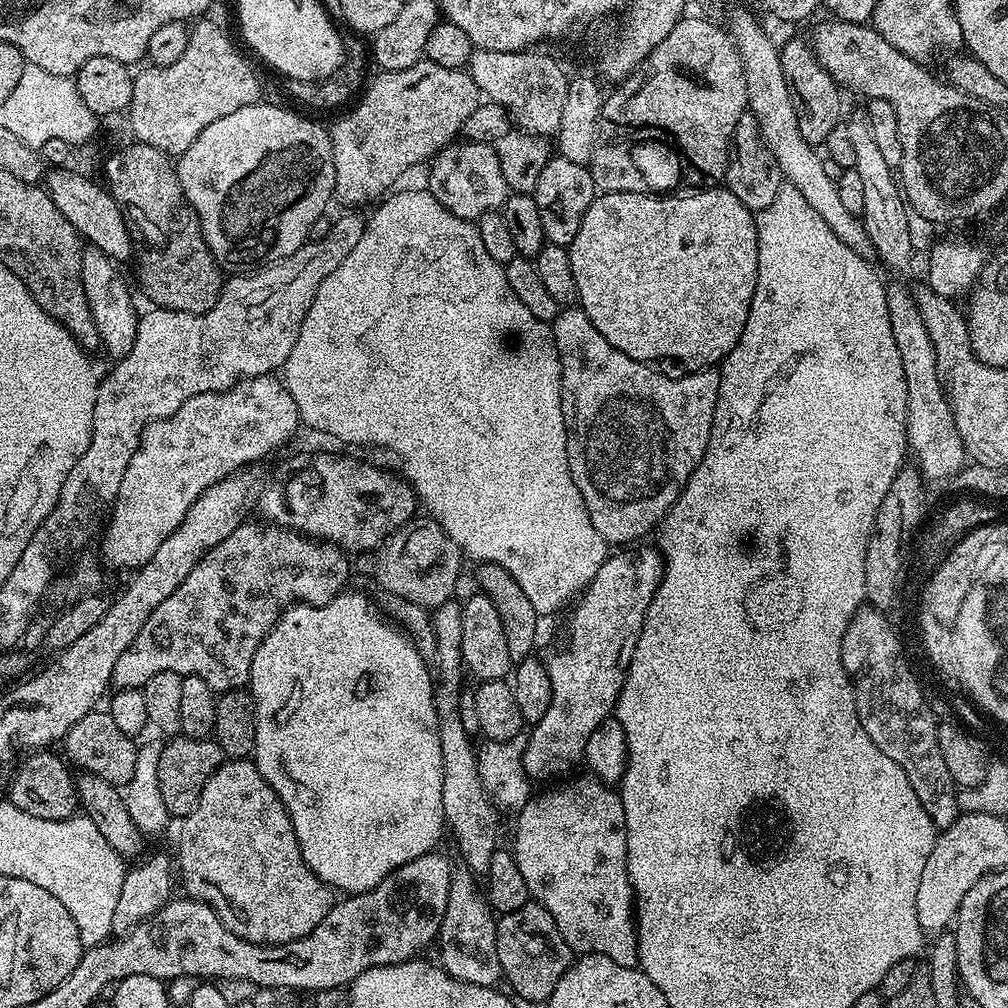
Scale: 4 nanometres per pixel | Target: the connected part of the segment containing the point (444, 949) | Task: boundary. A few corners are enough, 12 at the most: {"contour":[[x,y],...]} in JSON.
{"contour":[[466,870],[452,875],[439,959],[456,980],[502,976],[496,920]]}

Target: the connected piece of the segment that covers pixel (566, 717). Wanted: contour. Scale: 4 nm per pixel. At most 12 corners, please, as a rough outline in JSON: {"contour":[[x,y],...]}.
{"contour":[[655,547],[617,551],[546,656],[533,782],[581,763],[620,697],[664,577]]}

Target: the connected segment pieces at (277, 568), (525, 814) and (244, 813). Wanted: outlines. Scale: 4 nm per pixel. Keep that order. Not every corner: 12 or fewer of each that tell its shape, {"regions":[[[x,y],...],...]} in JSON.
{"regions":[[[239,524],[146,618],[117,689],[162,670],[251,681],[293,604],[349,587],[349,553]],[[622,798],[529,800],[510,851],[573,953],[640,963]],[[225,759],[180,824],[178,880],[238,938],[332,909],[278,794]]]}

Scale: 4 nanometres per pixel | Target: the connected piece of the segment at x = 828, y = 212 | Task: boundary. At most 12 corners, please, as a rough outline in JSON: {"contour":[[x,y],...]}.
{"contour":[[744,8],[730,35],[747,111],[781,177],[859,256],[864,221],[838,198],[821,153],[798,130],[778,44]]}

